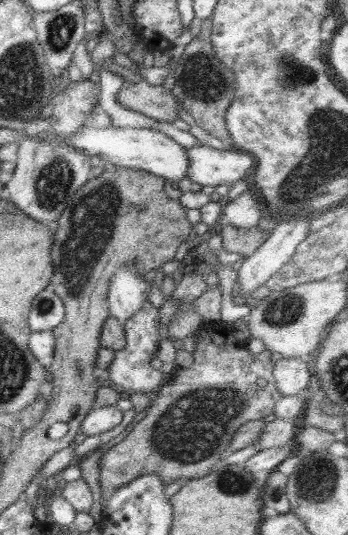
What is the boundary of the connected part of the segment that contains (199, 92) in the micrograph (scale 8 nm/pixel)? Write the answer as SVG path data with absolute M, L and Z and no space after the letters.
M211 18L202 21L199 36L193 38L181 57L176 60L175 84L171 93L182 110L189 112L195 119L197 126L219 140L228 140L230 134L226 127L225 113L233 102L235 73L216 57L210 41L211 29Z

